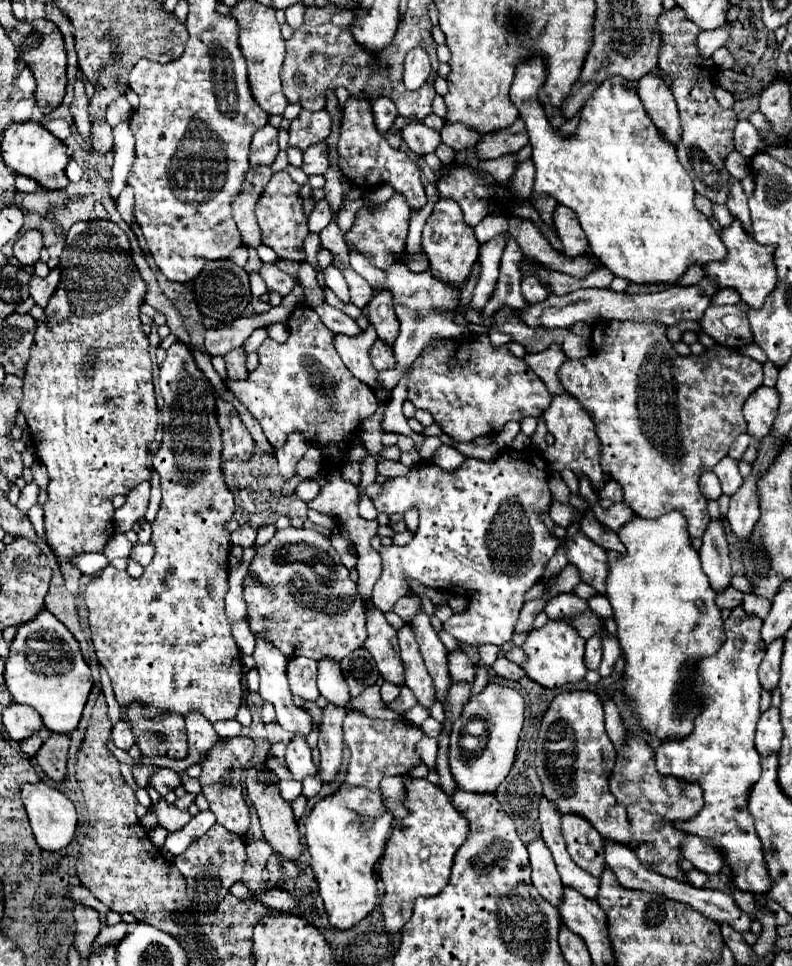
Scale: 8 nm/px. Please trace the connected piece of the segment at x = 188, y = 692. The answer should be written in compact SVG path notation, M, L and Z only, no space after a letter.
M174 342L168 350L166 350L166 360L160 364L160 390L162 390L162 398L164 398L164 406L162 406L162 444L158 454L152 460L154 470L160 474L160 488L162 488L162 502L160 502L160 510L156 514L156 520L152 522L152 544L156 548L154 560L144 568L144 574L140 578L132 578L128 572L118 572L116 568L112 568L110 564L100 572L100 576L96 576L84 590L84 602L88 606L90 612L90 632L92 632L92 642L96 648L96 656L98 662L106 668L110 680L112 680L112 688L114 688L114 696L118 706L130 706L134 702L140 702L146 708L146 716L150 720L168 714L168 712L176 712L180 716L188 716L190 712L200 712L202 716L206 716L206 720L210 724L218 722L218 720L226 720L226 718L234 718L240 704L242 704L242 688L240 688L240 678L242 678L242 654L230 634L230 622L226 618L226 610L224 610L224 596L228 592L228 552L230 552L230 532L224 530L224 524L232 518L234 514L234 496L232 492L226 488L224 484L224 476L222 476L222 460L220 460L220 450L222 450L222 440L220 440L220 428L218 428L218 420L216 420L216 412L214 412L214 386L204 378L204 374L198 370L192 352L188 350L188 346L184 346L182 342Z

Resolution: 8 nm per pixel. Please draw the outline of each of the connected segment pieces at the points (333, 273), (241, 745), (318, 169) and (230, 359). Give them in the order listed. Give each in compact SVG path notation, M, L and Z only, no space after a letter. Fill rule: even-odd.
M332 264L321 268L325 285L329 287L343 302L350 302L350 294L343 274Z
M230 738L228 742L218 742L206 760L200 762L202 766L202 774L200 774L200 786L202 786L202 794L206 796L208 804L210 804L210 812L216 816L216 822L222 824L228 832L236 832L236 836L240 836L240 840L248 840L248 830L250 830L250 810L244 802L242 796L242 784L240 778L250 762L254 754L254 742L250 738Z
M322 142L322 144L314 144L312 148L308 148L304 152L304 164L302 164L302 170L312 176L312 174L318 174L318 176L324 176L326 170L328 170L328 144Z
M234 348L232 352L228 352L224 356L226 362L226 370L228 370L228 378L232 380L244 380L248 376L246 370L246 352L244 348Z

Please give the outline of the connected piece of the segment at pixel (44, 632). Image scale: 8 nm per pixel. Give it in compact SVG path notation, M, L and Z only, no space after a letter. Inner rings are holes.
M42 610L32 622L18 628L6 660L6 686L12 700L32 706L44 726L52 732L70 734L76 730L88 694L92 690L92 672L80 654L76 638L48 610ZM60 634L60 638L56 638Z

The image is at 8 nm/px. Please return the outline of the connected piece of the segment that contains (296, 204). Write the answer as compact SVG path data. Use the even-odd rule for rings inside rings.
M286 170L274 174L264 188L264 196L260 196L256 204L256 220L262 230L262 244L272 248L280 258L304 262L306 254L302 250L302 242L308 236L308 220L302 210L302 200L298 198L298 190L300 186L288 176Z

